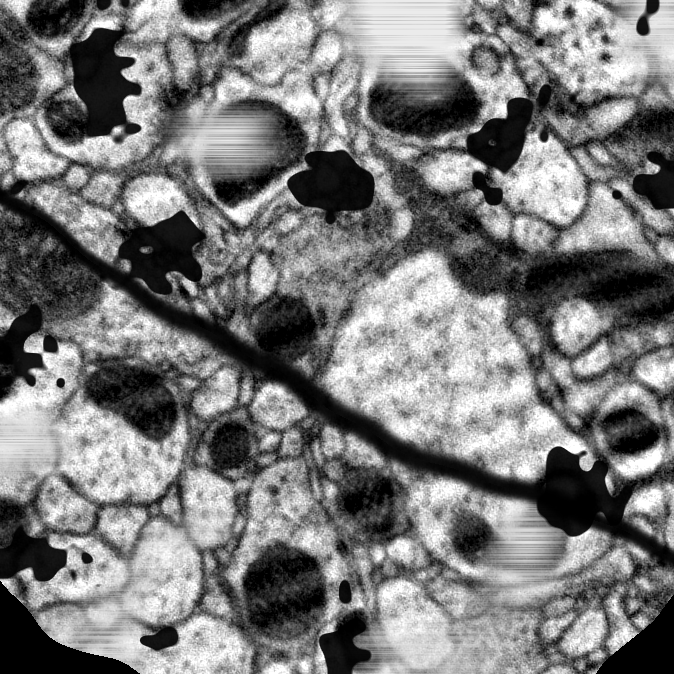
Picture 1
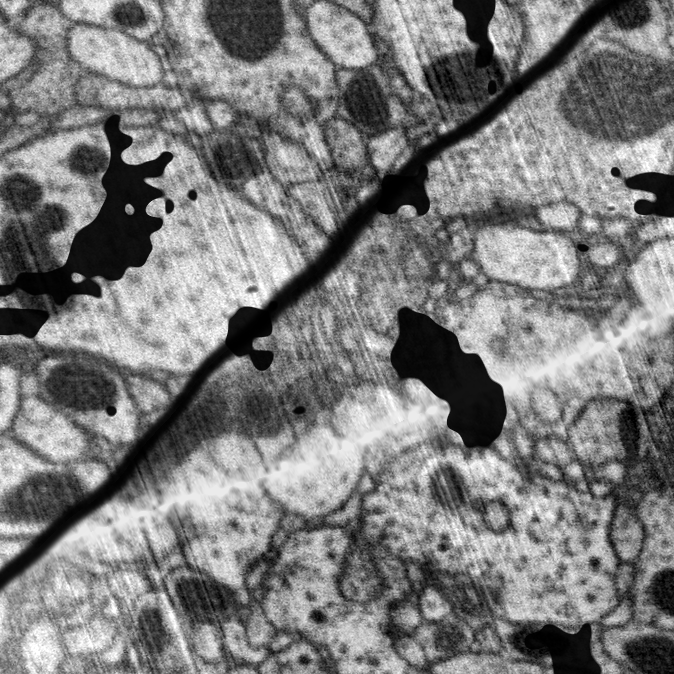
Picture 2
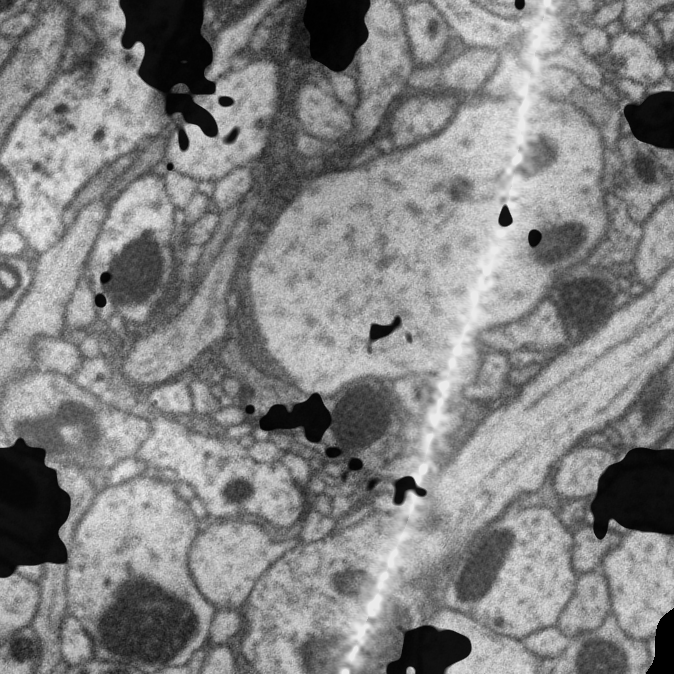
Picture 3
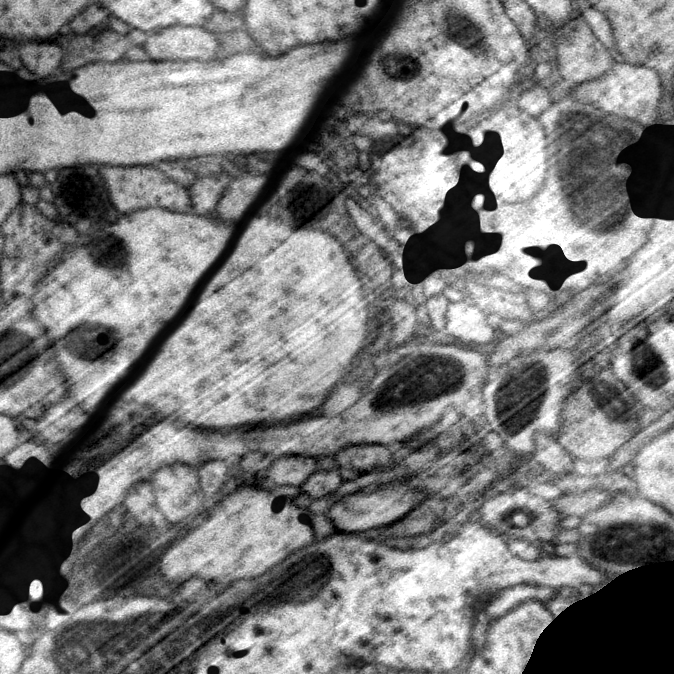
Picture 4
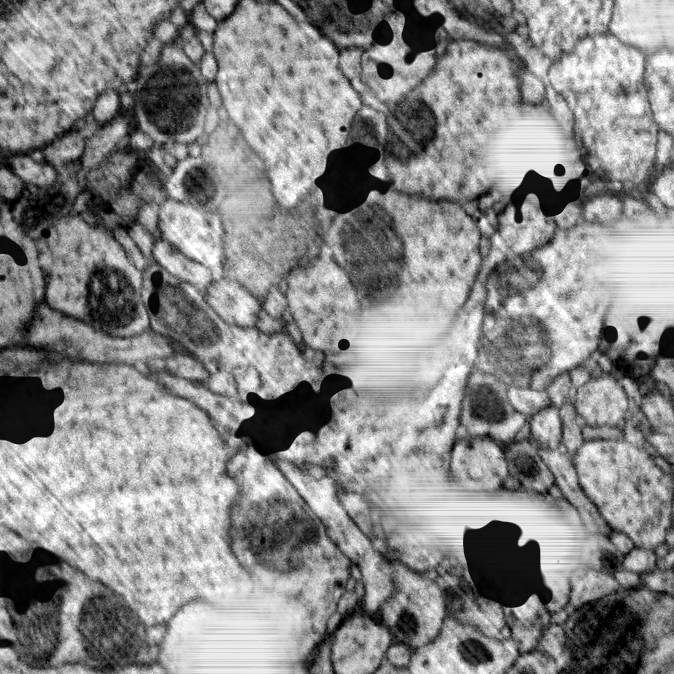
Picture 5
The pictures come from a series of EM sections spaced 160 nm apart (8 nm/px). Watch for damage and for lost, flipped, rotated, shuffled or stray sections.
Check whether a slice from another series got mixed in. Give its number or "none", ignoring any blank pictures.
5

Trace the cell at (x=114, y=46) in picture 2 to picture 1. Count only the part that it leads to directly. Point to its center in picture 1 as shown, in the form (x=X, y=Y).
(x=417, y=628)

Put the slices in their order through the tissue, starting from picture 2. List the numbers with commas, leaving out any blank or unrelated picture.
2, 1, 3, 4

